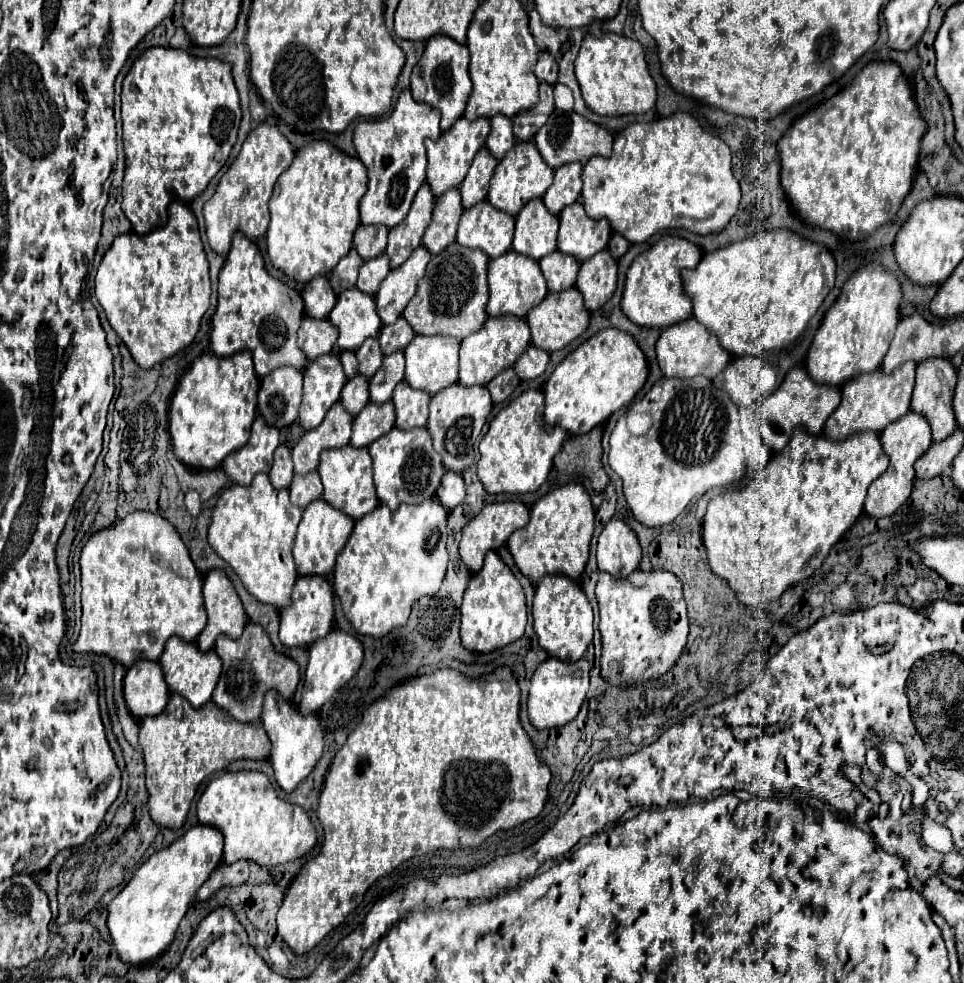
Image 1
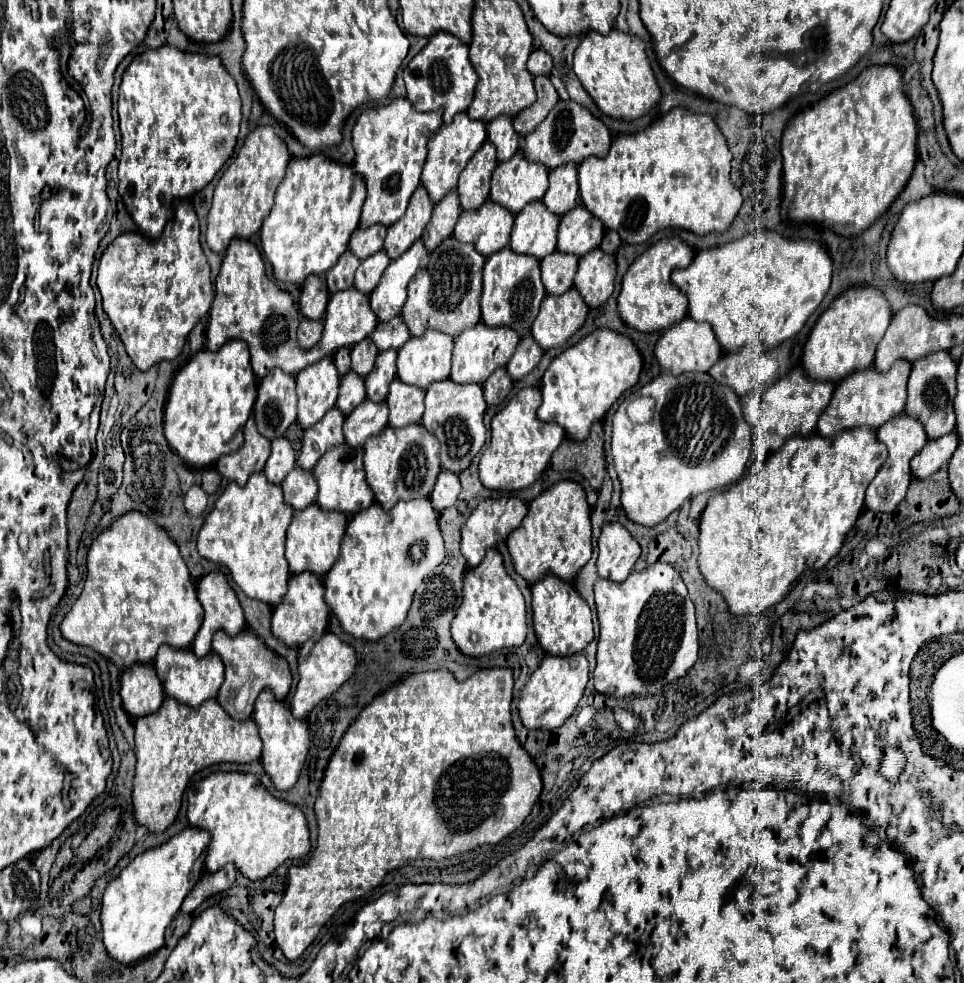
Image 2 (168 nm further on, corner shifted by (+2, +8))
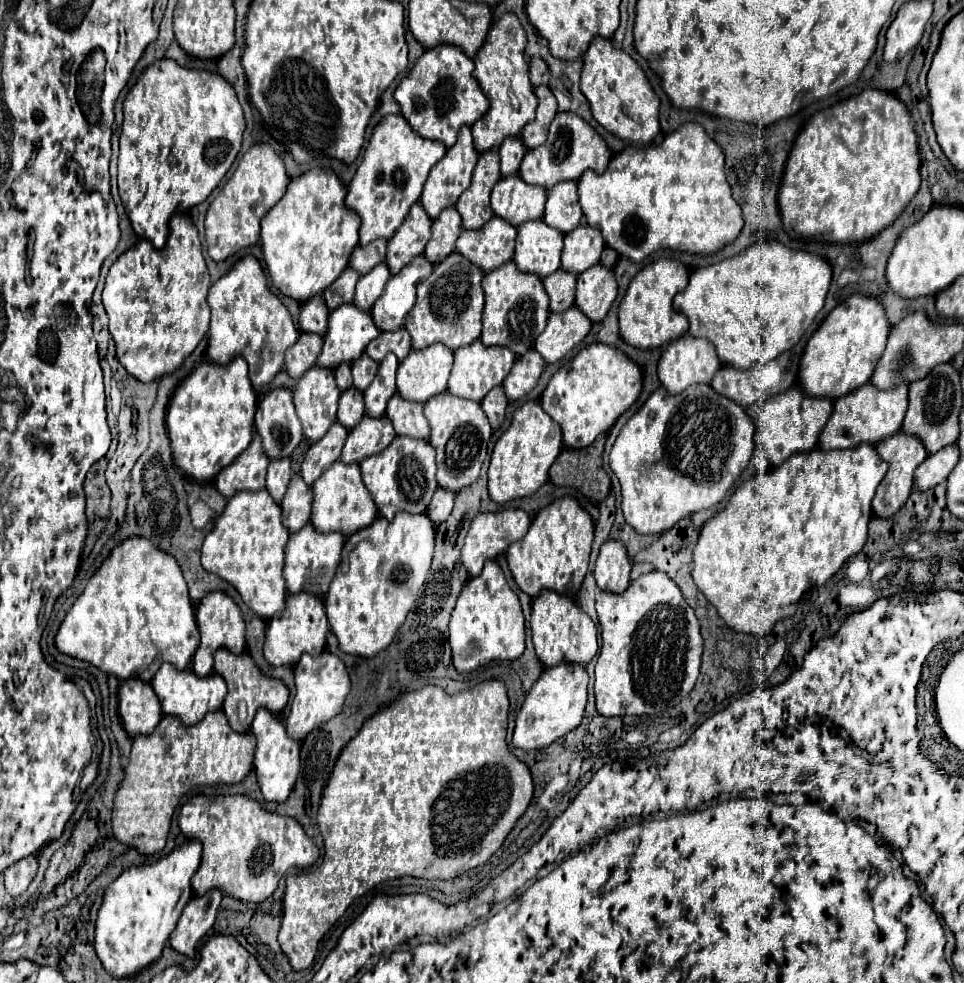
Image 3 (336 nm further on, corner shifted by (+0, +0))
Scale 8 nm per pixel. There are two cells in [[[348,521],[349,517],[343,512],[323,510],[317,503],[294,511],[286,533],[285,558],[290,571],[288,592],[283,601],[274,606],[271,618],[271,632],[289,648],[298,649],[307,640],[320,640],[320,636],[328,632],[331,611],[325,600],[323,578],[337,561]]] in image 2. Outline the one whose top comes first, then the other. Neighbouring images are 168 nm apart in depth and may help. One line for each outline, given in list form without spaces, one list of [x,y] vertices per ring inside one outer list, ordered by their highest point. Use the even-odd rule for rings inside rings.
[[[311,504],[307,508],[294,511],[292,522],[286,533],[285,558],[290,575],[311,571],[324,578],[340,554],[340,545],[349,517],[341,511],[323,510],[319,505]]]
[[[304,571],[290,575],[287,595],[274,606],[271,618],[271,632],[289,648],[298,649],[307,640],[320,640],[328,632],[331,615],[324,595],[324,581],[314,572]]]

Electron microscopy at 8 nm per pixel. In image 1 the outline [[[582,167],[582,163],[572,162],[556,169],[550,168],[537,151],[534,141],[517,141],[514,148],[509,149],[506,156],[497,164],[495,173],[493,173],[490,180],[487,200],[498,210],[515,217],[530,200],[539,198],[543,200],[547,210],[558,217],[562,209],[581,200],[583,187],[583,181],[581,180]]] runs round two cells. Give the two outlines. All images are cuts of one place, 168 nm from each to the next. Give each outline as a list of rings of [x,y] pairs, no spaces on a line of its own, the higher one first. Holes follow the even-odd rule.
[[[534,141],[516,142],[513,149],[509,149],[506,156],[499,161],[495,173],[490,180],[487,200],[492,206],[502,212],[507,212],[515,217],[523,206],[534,198],[542,199],[547,189],[551,187],[554,177],[554,168],[541,157]]]
[[[572,162],[554,169],[553,183],[542,198],[545,207],[554,216],[560,216],[562,209],[581,200],[582,167],[582,163]]]

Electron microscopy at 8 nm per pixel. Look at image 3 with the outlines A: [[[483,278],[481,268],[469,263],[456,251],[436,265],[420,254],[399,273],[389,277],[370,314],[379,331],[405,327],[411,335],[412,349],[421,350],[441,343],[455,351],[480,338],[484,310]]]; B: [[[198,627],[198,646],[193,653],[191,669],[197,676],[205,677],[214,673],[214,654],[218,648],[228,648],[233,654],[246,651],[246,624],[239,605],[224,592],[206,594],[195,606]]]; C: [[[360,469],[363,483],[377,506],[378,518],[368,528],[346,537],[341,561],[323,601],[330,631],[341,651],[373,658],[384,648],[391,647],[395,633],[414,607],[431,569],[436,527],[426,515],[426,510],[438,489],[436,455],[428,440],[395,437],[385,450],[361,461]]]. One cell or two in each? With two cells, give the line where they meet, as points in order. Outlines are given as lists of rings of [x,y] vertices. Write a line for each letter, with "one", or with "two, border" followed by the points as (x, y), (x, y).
A: two, border (434, 265), (426, 278), (415, 287), (414, 306), (406, 314), (403, 320), (404, 326)
B: one
C: two, border (425, 513), (414, 514), (400, 511), (389, 520), (380, 514), (378, 515)

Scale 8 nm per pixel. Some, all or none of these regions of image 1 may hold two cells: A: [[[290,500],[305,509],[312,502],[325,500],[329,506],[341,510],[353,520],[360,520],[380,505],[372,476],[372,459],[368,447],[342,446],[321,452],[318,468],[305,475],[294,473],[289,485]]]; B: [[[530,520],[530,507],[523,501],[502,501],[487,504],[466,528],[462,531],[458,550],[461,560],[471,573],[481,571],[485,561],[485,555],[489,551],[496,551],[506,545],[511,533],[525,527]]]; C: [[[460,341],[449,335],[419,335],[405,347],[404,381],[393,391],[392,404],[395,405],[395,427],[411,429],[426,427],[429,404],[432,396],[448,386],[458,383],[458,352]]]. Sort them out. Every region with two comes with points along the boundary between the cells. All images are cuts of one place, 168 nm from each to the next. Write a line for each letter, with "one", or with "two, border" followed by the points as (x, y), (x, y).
A: two, border (317, 469), (316, 472), (322, 483), (322, 498)
B: one
C: two, border (404, 381), (416, 389), (422, 389), (431, 396)

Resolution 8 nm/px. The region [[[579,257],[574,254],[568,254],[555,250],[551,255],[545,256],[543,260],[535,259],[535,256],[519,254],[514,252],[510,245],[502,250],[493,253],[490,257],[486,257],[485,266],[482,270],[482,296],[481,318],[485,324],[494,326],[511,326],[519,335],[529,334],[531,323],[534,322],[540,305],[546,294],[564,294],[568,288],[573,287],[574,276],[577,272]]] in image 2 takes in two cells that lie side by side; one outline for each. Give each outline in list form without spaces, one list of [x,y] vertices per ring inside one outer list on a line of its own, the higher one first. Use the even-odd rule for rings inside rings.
[[[508,245],[506,248],[493,253],[490,257],[486,257],[485,266],[482,270],[482,296],[480,300],[481,318],[485,324],[491,327],[511,326],[521,336],[529,334],[531,329],[530,324],[537,317],[545,295],[546,290],[542,282],[540,261],[536,260],[535,256],[514,252],[510,245]]]
[[[555,250],[551,255],[540,261],[542,282],[546,294],[564,294],[573,287],[574,276],[577,272],[579,257]]]

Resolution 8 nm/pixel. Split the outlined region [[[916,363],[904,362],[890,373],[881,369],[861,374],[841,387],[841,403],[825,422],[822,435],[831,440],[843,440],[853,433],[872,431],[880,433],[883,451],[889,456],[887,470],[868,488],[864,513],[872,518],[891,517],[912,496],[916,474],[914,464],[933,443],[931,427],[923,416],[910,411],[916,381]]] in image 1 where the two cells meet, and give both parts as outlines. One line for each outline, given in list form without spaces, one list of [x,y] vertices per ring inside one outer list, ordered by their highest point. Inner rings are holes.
[[[904,362],[890,373],[881,369],[861,374],[841,387],[841,403],[825,422],[822,435],[831,440],[843,440],[853,433],[872,431],[880,433],[900,416],[910,412],[912,393],[916,381],[916,363]]]
[[[912,411],[905,414],[905,416],[900,416],[892,424],[888,424],[880,432],[880,440],[883,451],[890,458],[890,463],[887,470],[869,486],[864,501],[864,513],[876,519],[891,517],[896,510],[904,506],[909,496],[912,496],[916,480],[914,464],[920,456],[923,456],[929,450],[931,443],[934,441],[927,420]]]

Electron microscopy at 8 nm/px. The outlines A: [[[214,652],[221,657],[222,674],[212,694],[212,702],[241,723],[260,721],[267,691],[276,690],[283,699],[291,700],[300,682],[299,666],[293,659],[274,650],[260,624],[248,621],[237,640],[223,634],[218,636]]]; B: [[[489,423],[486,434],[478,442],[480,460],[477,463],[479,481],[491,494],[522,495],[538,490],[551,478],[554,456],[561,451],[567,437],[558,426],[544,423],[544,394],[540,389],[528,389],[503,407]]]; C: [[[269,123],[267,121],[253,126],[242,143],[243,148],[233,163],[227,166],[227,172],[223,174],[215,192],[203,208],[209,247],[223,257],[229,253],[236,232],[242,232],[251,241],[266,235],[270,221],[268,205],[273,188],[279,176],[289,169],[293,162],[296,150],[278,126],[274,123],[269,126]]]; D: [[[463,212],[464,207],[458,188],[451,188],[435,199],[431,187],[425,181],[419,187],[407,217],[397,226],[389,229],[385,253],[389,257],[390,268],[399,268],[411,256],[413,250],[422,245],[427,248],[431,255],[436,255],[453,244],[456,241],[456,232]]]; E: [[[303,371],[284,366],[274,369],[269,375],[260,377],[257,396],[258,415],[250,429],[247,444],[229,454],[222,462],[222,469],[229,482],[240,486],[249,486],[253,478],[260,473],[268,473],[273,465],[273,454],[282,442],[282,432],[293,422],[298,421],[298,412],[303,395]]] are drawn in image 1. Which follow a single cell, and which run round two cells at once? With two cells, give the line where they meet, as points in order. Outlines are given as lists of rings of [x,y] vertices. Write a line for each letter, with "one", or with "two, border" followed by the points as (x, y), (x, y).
A: one
B: one
C: one
D: two, border (436, 199), (430, 221), (421, 238), (422, 244)
E: two, border (258, 415), (270, 424), (281, 432)

